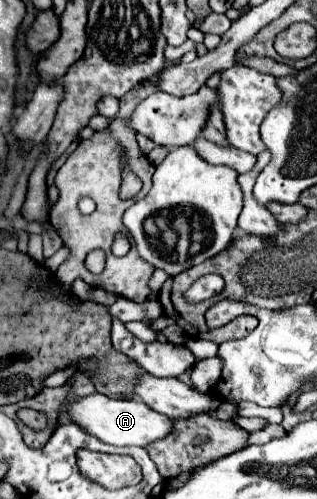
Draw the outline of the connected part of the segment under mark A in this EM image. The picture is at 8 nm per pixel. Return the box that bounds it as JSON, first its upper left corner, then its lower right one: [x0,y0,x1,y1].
[67,393,173,447]

